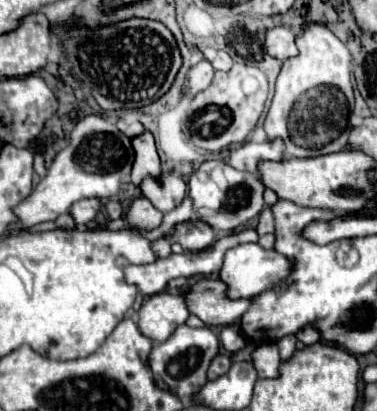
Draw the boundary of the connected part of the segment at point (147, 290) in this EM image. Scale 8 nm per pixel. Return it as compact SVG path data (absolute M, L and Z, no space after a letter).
M248 229L248 231L240 231L236 235L228 235L220 241L216 241L212 247L204 249L204 251L198 251L198 253L170 253L166 259L156 259L154 263L148 263L148 265L132 265L126 269L126 281L128 283L134 283L144 295L156 295L156 293L162 293L168 285L168 281L176 279L176 277L194 277L194 275L210 275L214 271L218 271L222 267L222 259L224 259L224 253L234 247L234 245L240 245L240 243L256 243L258 241L258 235L254 229Z

